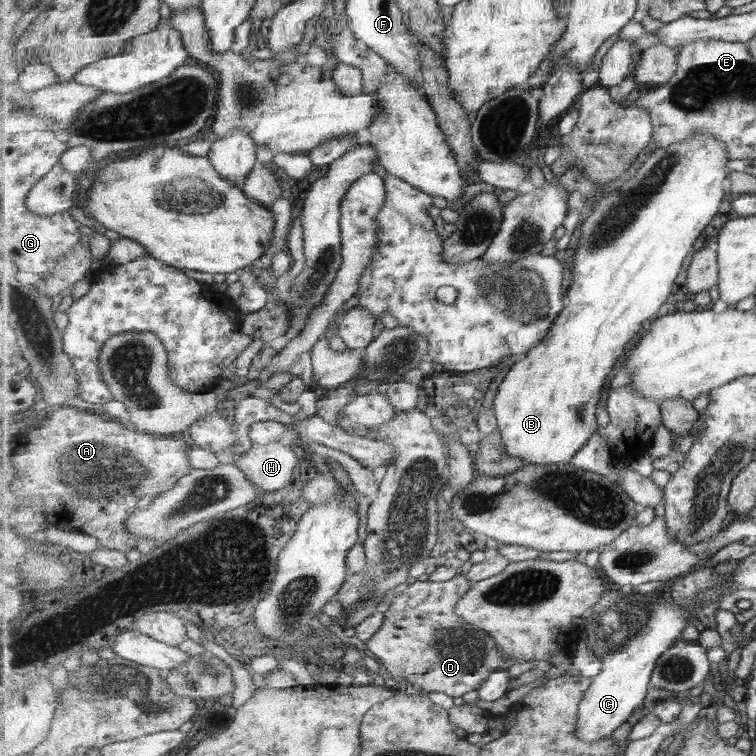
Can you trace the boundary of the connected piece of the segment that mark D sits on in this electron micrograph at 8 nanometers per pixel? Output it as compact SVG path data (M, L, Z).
M460 572L449 581L435 582L429 578L402 587L390 600L390 608L384 613L385 622L381 630L365 642L366 647L391 675L395 678L402 676L423 693L443 692L452 698L459 698L467 692L476 691L503 664L504 658L493 636L483 630L476 630L461 615L457 615L457 604L473 585L467 575Z

